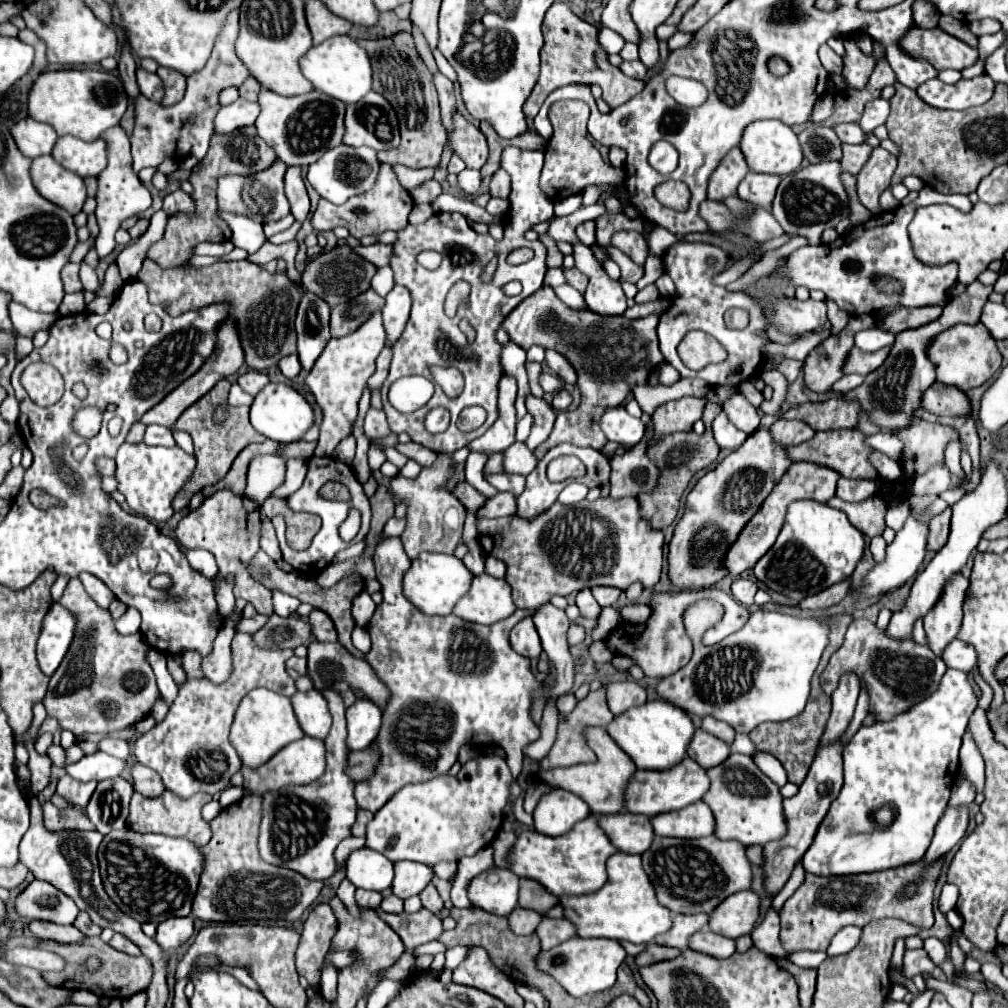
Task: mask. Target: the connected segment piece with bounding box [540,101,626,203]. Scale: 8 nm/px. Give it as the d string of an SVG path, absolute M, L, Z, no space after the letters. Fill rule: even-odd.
M556 101L550 107L548 115L550 115L554 133L546 143L546 161L540 177L540 189L544 191L546 197L550 197L556 203L574 193L582 193L584 187L592 183L608 183L616 187L624 183L624 177L626 177L624 169L608 165L600 155L598 147L592 143L592 139L586 133L588 109L584 101Z

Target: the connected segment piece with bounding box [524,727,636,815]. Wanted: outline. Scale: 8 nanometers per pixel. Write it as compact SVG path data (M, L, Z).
M592 727L586 729L586 739L590 749L596 753L596 761L594 763L586 763L586 765L572 765L572 767L558 767L552 771L538 771L538 763L524 759L524 769L530 771L532 777L540 775L540 781L544 779L544 783L550 785L558 785L560 789L572 791L578 797L582 797L592 813L600 813L600 815L612 815L612 813L620 813L626 809L624 805L624 793L626 793L626 785L632 779L632 773L636 773L636 765L634 761L630 761L630 757L616 745L616 741L606 733L606 729L600 727Z

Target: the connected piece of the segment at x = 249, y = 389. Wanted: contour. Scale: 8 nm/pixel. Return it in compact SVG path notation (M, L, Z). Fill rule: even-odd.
M248 371L248 373L244 373L244 375L238 377L238 385L246 393L250 393L252 397L256 397L258 391L262 391L268 383L270 383L270 379L264 373L260 373L260 371Z

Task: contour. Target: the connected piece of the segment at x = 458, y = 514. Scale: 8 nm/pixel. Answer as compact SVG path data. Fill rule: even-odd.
M438 453L436 461L430 467L422 467L418 477L408 479L404 475L396 475L390 479L392 493L406 503L406 529L400 535L406 555L410 559L418 557L422 551L440 551L452 555L456 547L462 543L462 529L466 519L464 505L452 495L452 491L446 487L448 481L456 473L456 463L450 453Z

